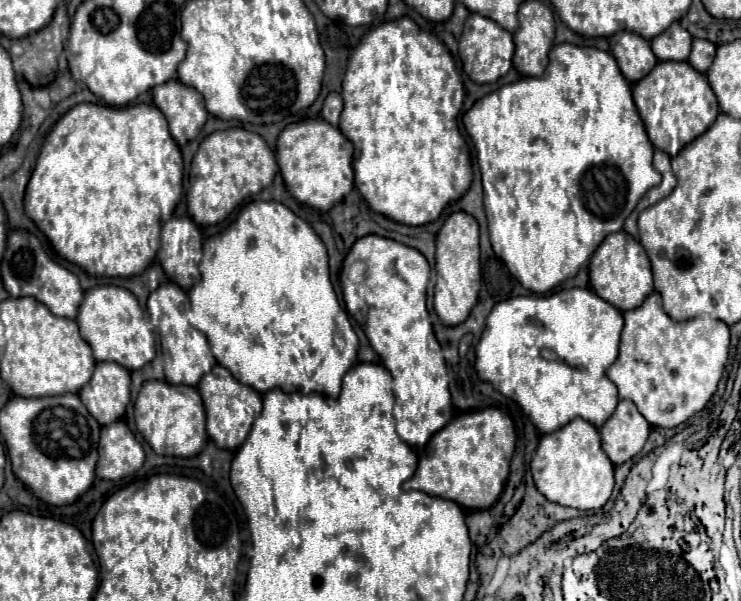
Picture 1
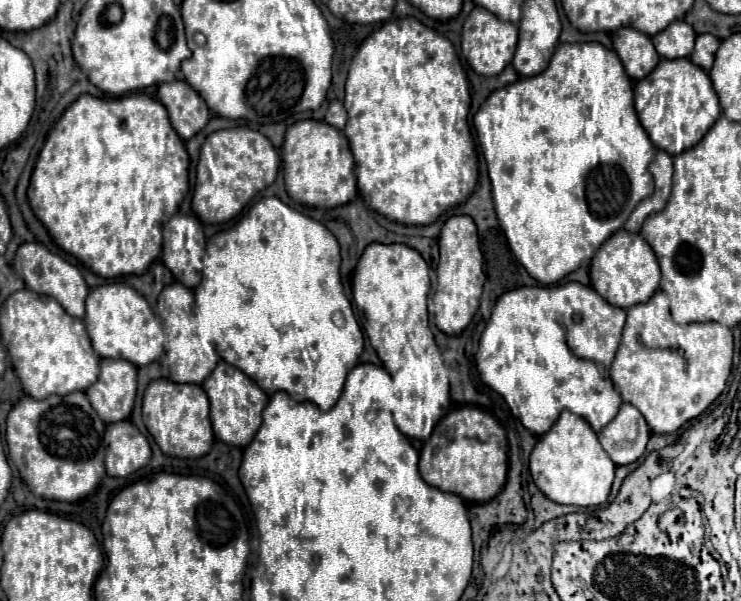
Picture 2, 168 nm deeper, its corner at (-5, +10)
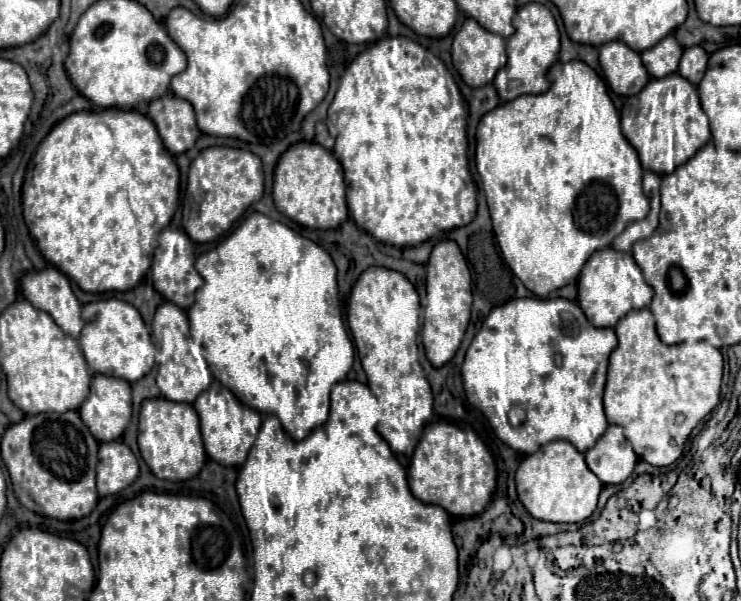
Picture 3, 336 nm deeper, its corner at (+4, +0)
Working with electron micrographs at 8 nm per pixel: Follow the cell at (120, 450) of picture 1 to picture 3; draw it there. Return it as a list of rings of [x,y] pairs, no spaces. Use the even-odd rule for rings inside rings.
[[[122,441],[100,443],[96,483],[100,497],[118,493],[132,485],[140,473],[138,459],[132,449]]]

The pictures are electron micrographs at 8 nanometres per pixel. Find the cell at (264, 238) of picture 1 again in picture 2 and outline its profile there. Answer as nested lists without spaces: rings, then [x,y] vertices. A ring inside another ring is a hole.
[[[267,197],[267,199],[261,199],[259,203],[255,203],[237,227],[233,227],[229,231],[221,231],[221,233],[217,233],[211,238],[205,236],[204,254],[205,257],[201,257],[201,261],[203,261],[203,279],[201,271],[201,283],[195,289],[195,303],[197,303],[197,309],[199,309],[201,317],[205,319],[205,323],[211,325],[211,337],[213,337],[213,343],[217,347],[217,353],[225,361],[229,361],[231,365],[237,365],[237,369],[241,369],[257,385],[261,385],[261,389],[265,389],[267,395],[273,395],[277,391],[285,391],[299,403],[311,401],[321,411],[329,411],[337,403],[337,399],[343,391],[347,373],[357,365],[357,361],[363,353],[363,333],[361,333],[361,327],[359,327],[359,323],[353,315],[351,303],[343,293],[343,285],[341,285],[341,277],[339,277],[339,267],[341,267],[339,243],[331,235],[331,231],[325,225],[321,225],[319,221],[315,221],[311,217],[305,217],[303,213],[299,213],[299,211],[291,209],[289,205],[281,203],[277,197]]]

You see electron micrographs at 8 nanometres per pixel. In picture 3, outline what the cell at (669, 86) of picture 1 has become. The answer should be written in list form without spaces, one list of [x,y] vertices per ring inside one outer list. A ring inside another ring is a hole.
[[[678,73],[666,75],[664,79],[650,79],[644,91],[634,101],[622,105],[622,131],[626,139],[638,151],[644,169],[660,175],[672,173],[680,163],[688,161],[704,143],[710,141],[708,117],[700,105],[698,91],[688,79]],[[624,105],[626,105],[626,129],[624,129]]]

